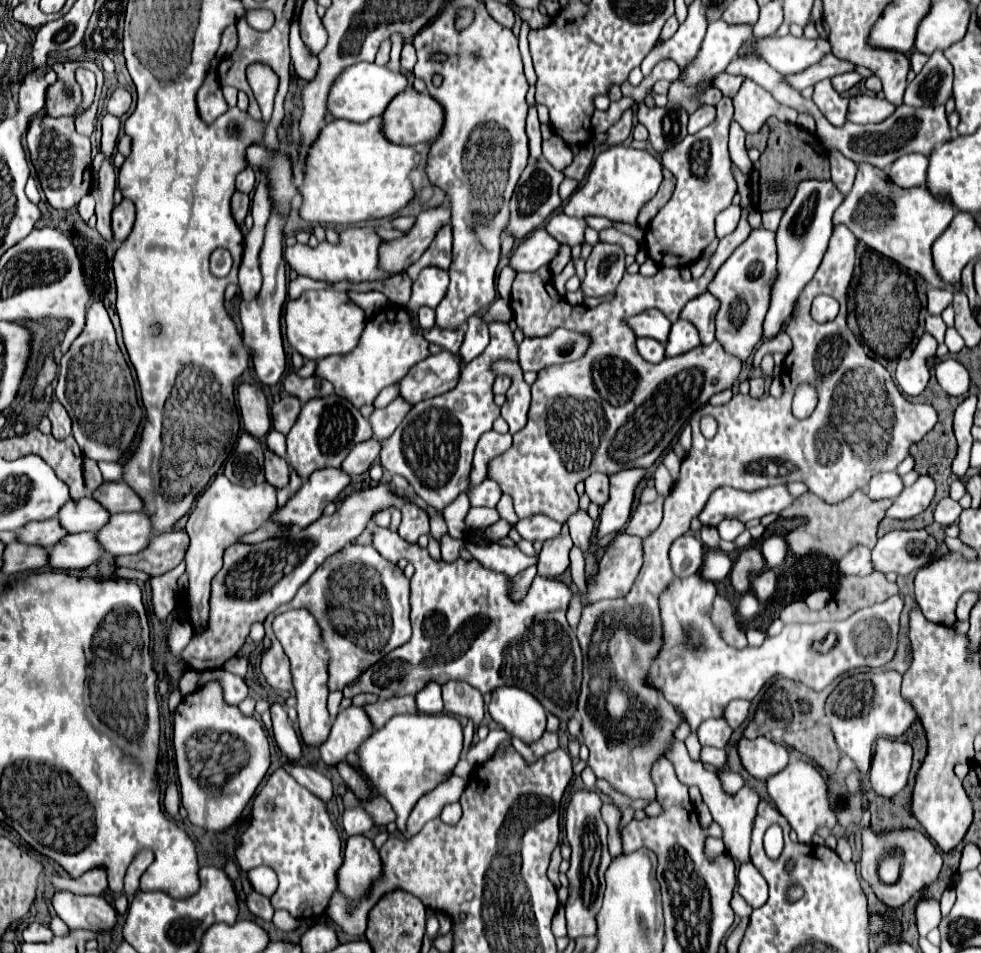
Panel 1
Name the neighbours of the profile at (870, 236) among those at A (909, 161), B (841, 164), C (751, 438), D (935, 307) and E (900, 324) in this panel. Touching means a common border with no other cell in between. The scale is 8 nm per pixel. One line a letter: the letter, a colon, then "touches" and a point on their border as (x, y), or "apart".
A: touches (899, 185)
B: touches (854, 180)
C: touches (848, 229)
D: touches (937, 287)
E: touches (909, 270)

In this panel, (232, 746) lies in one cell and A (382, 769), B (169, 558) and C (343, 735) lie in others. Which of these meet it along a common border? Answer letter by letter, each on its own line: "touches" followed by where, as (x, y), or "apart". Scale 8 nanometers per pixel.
A: apart
B: apart
C: apart

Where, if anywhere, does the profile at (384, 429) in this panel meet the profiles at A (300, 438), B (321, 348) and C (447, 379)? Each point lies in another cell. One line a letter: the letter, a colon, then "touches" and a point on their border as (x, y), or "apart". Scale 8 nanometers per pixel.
A: touches (370, 427)
B: apart
C: touches (405, 400)

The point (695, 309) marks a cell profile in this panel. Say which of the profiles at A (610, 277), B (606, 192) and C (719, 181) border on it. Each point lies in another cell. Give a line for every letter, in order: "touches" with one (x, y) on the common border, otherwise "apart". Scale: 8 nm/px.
A: apart
B: apart
C: apart

